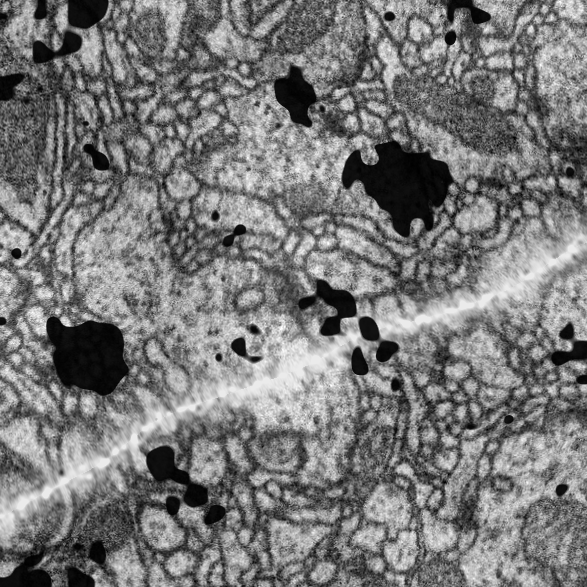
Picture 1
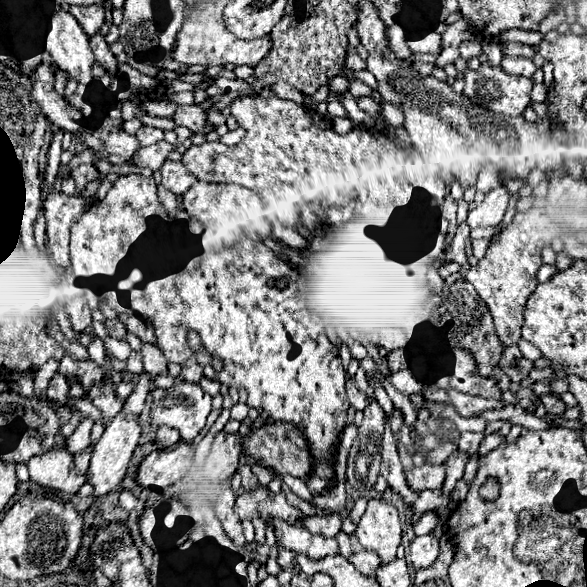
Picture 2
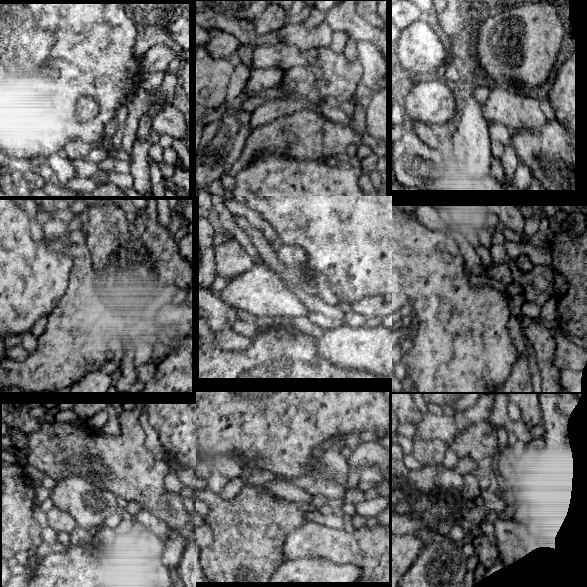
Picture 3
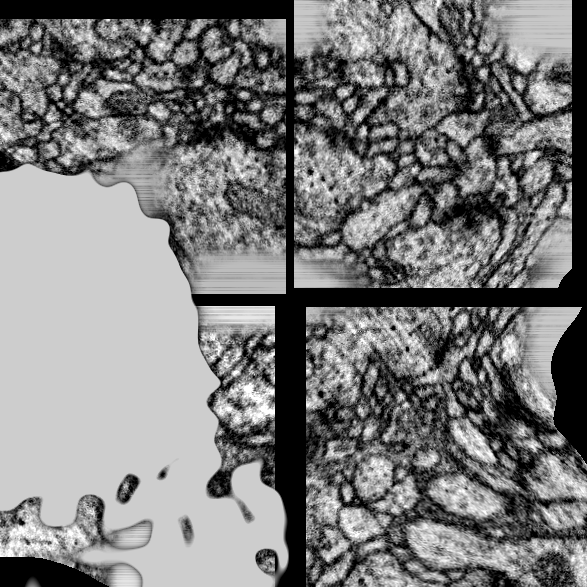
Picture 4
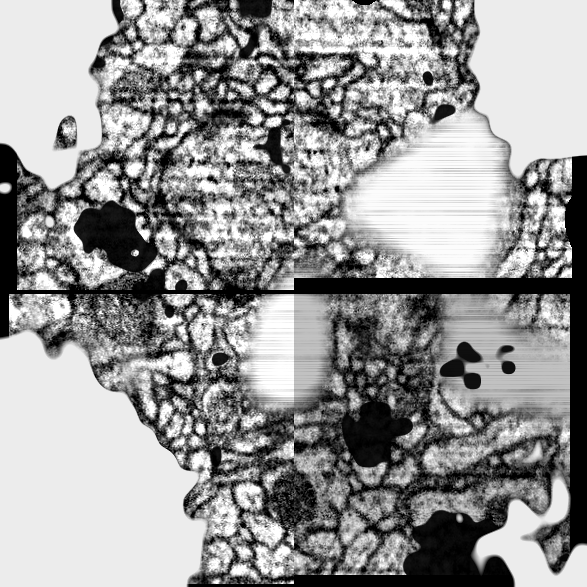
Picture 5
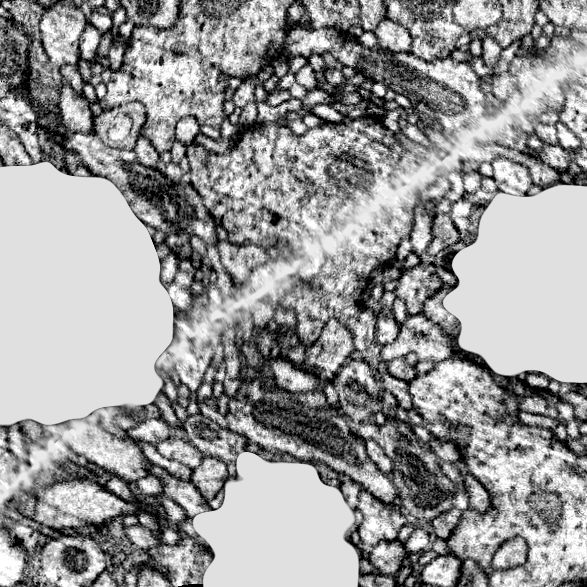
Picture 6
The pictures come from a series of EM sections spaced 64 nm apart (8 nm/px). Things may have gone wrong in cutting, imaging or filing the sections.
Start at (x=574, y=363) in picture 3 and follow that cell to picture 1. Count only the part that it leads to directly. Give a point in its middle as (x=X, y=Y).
(x=0, y=257)

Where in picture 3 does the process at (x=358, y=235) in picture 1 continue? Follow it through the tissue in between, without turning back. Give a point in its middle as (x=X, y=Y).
(x=186, y=319)

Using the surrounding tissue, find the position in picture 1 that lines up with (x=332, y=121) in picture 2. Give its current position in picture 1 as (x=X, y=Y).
(x=337, y=125)

